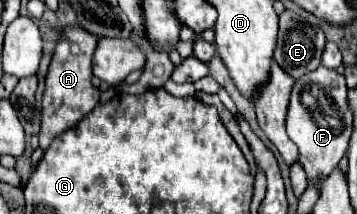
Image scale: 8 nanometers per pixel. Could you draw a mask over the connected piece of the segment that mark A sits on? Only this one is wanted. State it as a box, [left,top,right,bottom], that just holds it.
[40,27,100,151]

